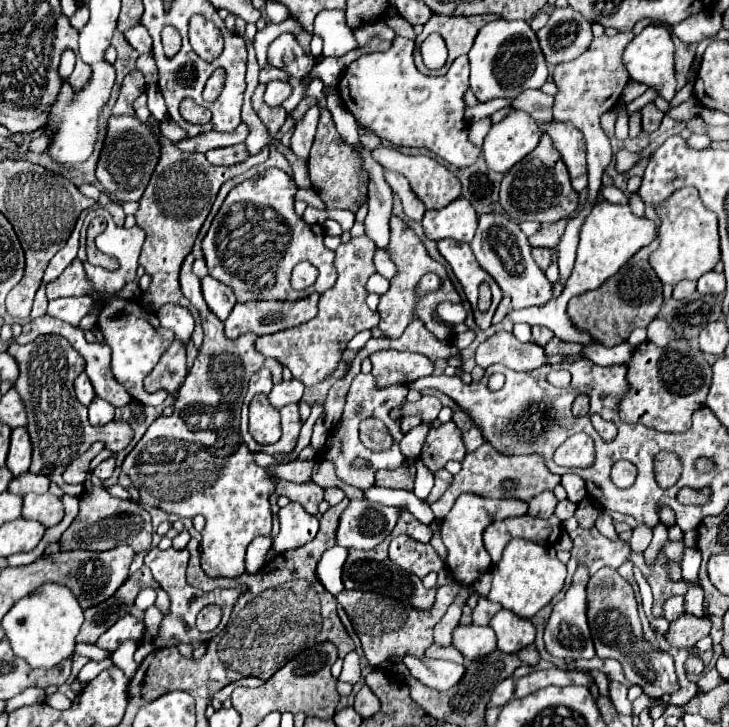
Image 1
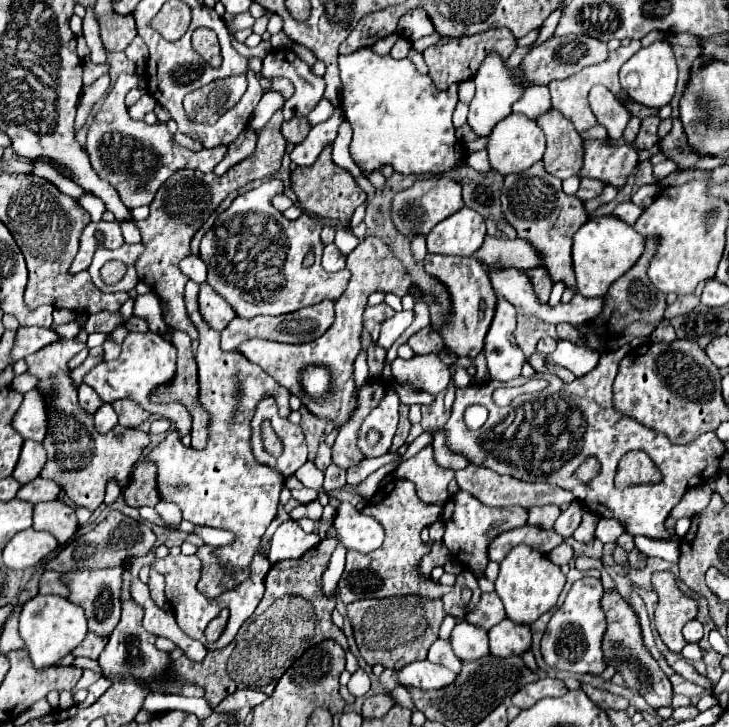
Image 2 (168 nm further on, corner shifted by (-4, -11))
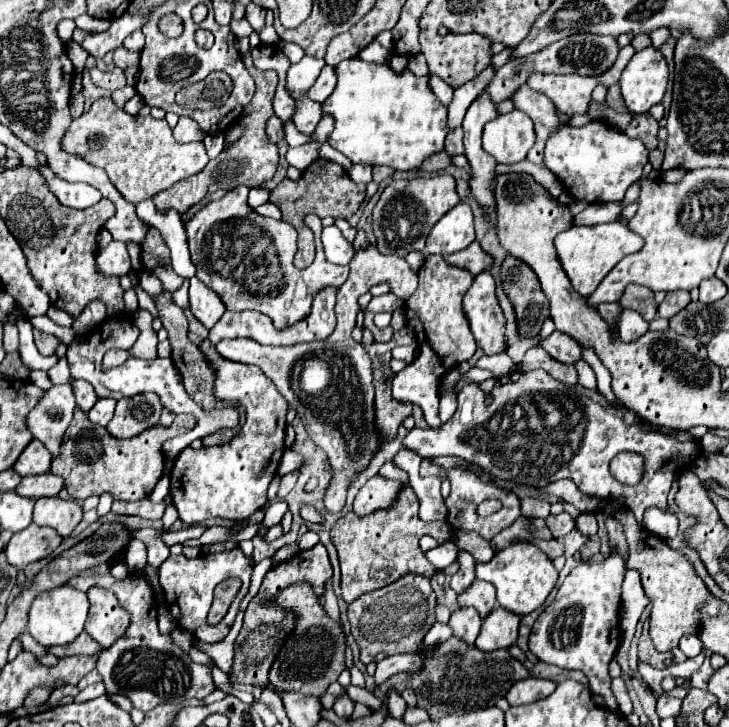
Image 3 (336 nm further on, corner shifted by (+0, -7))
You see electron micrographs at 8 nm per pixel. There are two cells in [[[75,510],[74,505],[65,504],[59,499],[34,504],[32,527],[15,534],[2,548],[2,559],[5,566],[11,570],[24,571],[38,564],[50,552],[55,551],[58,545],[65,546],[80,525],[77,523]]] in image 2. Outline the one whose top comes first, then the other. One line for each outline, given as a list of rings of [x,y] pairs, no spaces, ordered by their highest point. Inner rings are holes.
[[[61,500],[39,502],[34,504],[32,528],[51,533],[58,545],[65,546],[80,524],[75,515],[76,507]]]
[[[32,527],[15,534],[2,548],[2,559],[11,570],[24,571],[55,551],[57,539],[51,533],[37,531]]]

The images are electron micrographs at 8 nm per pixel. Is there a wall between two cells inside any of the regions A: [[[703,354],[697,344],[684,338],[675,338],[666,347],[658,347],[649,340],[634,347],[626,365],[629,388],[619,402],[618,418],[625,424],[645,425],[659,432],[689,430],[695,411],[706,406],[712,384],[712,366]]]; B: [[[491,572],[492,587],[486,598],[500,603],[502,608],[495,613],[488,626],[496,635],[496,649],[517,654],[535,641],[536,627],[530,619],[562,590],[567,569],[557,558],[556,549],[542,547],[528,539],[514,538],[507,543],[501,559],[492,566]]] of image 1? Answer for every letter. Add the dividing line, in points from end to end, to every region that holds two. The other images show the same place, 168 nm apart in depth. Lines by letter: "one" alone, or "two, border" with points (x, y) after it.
A: one
B: two, border (502, 608), (507, 608), (529, 620)

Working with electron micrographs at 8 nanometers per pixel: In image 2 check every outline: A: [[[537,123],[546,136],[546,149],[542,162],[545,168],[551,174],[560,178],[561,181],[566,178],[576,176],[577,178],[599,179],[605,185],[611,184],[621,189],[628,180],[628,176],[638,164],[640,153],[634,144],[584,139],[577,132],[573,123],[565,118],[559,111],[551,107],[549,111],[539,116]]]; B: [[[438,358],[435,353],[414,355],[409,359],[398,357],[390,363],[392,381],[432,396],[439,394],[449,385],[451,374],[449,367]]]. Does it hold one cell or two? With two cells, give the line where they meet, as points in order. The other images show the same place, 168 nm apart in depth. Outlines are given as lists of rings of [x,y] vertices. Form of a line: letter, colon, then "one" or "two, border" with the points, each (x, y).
A: two, border (584, 139), (583, 161), (579, 172), (580, 177)
B: one

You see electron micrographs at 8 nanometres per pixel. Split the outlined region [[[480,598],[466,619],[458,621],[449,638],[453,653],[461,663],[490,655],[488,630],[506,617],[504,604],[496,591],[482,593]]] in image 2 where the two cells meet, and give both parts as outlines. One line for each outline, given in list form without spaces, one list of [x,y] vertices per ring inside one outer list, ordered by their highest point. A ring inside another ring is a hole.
[[[496,591],[482,593],[481,600],[466,616],[466,622],[476,627],[484,628],[486,631],[502,622],[506,617],[505,607]]]
[[[463,619],[455,625],[449,638],[453,653],[462,662],[482,660],[490,655],[488,631]]]

